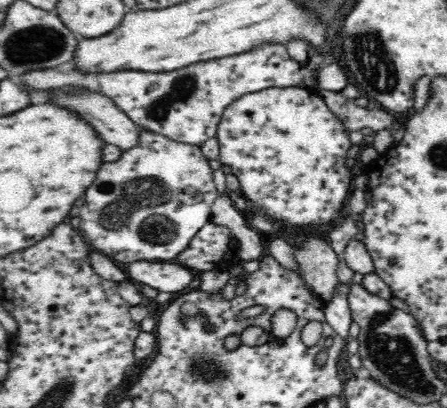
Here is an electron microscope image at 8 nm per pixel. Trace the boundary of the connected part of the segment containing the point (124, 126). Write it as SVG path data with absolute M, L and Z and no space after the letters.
M88 90L86 95L57 98L55 104L79 112L97 130L104 142L122 151L138 145L140 128L111 99L97 91Z

